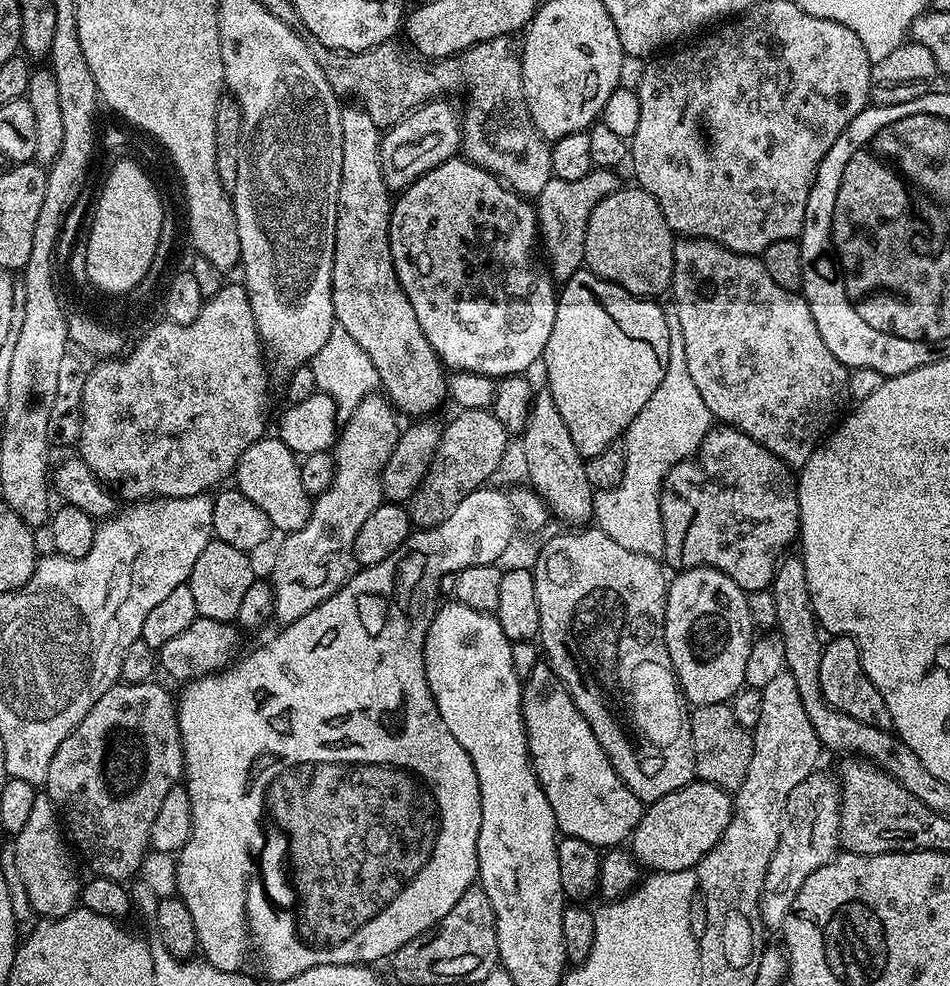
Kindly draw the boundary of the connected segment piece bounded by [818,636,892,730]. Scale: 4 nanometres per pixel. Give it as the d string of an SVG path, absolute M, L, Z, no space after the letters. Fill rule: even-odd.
M832 636L828 643L824 645L822 654L822 666L818 666L818 675L822 682L822 694L824 703L836 708L842 714L848 714L863 724L869 724L875 728L885 730L892 728L890 710L878 694L878 686L870 682L866 670L862 666L860 657L860 647L848 636Z

